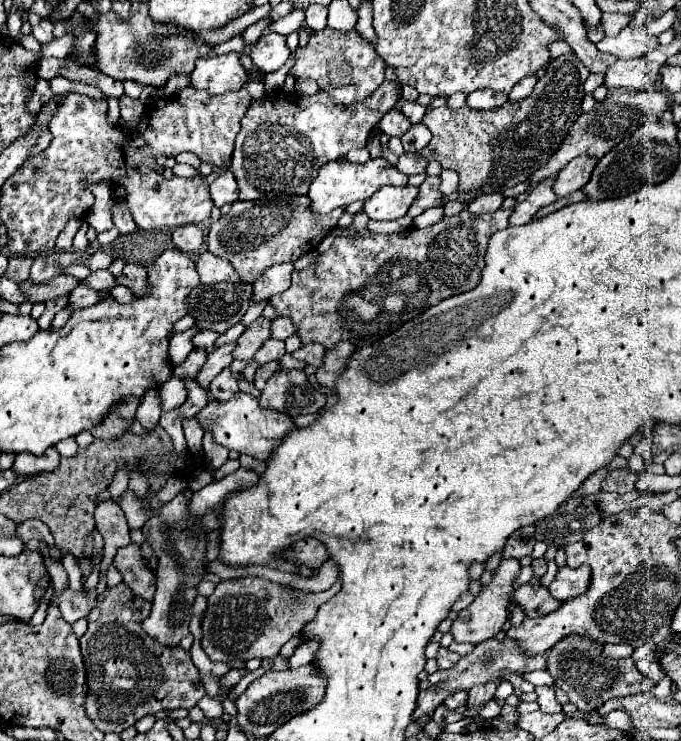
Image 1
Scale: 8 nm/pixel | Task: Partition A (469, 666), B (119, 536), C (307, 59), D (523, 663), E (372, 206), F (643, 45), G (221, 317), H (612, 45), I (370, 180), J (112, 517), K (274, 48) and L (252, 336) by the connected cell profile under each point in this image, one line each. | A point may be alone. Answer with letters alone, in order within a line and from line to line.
A D
B J
C
E
F H
G
I
K
L

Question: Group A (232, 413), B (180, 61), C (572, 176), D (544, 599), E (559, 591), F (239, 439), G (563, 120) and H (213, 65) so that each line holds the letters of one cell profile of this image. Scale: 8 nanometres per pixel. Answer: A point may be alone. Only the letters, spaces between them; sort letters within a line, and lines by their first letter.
A F
B
C
D
E
G
H

